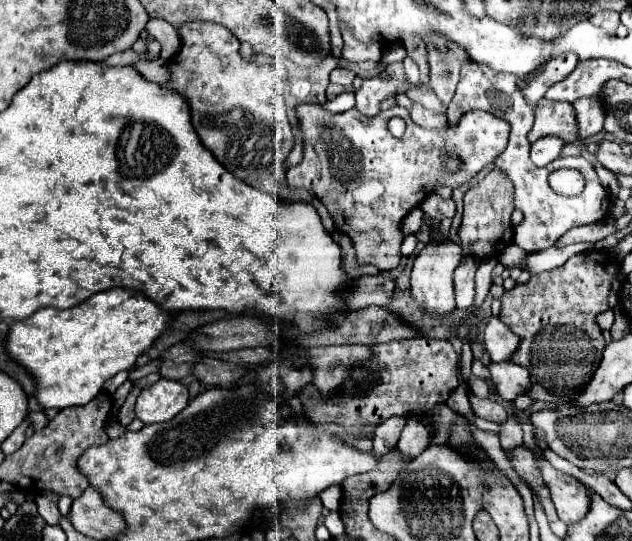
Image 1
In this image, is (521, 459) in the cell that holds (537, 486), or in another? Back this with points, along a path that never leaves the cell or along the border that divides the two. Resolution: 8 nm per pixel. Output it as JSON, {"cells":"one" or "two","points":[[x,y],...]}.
{"cells":"one","points":[[530,473]]}

